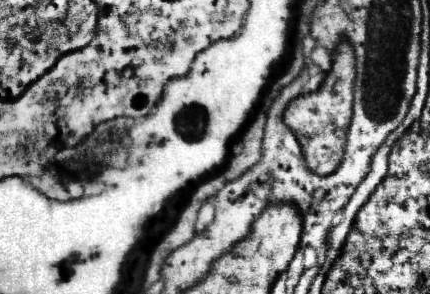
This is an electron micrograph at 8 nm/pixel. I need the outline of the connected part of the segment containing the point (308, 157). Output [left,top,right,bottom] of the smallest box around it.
[283,39,355,175]

